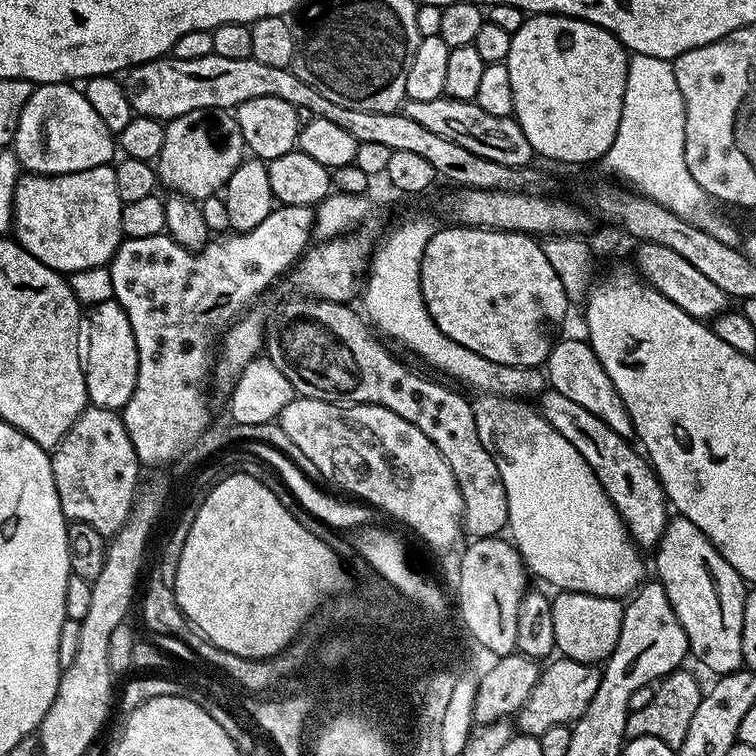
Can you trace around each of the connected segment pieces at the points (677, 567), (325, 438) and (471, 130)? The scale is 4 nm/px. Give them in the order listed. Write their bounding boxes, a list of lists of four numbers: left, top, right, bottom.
[[654,514,746,677],[278,395,464,548],[402,95,534,167]]

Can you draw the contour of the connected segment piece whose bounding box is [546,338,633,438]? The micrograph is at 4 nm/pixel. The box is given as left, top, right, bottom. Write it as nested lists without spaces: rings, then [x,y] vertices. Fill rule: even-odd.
[[[557,339],[552,345],[552,351],[548,353],[547,368],[548,384],[552,390],[562,394],[563,397],[570,398],[573,402],[578,402],[583,409],[590,410],[594,417],[600,418],[606,426],[610,426],[615,434],[627,438],[633,435],[630,414],[618,390],[614,390],[614,382],[610,382],[610,374],[602,370],[602,362],[598,362],[587,339],[560,341]]]

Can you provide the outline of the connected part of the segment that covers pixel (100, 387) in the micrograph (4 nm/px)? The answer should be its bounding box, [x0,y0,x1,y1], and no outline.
[78,299,137,410]

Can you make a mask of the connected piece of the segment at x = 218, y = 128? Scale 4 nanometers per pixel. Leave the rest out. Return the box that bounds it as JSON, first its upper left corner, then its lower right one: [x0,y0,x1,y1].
[154,108,246,202]

